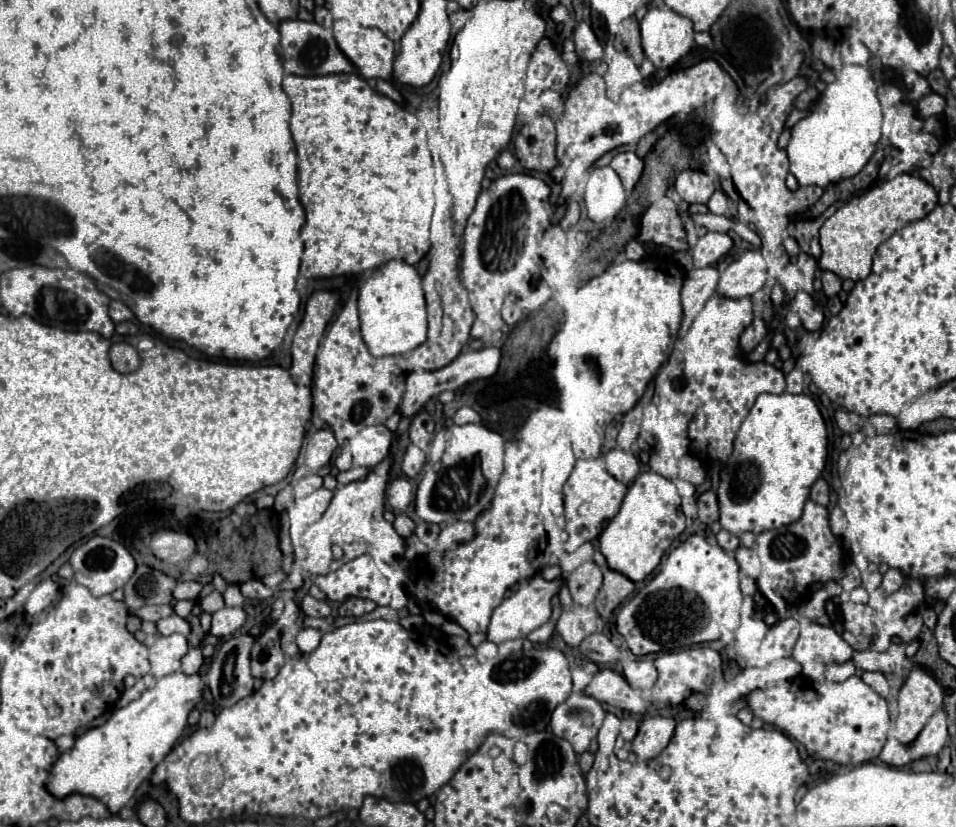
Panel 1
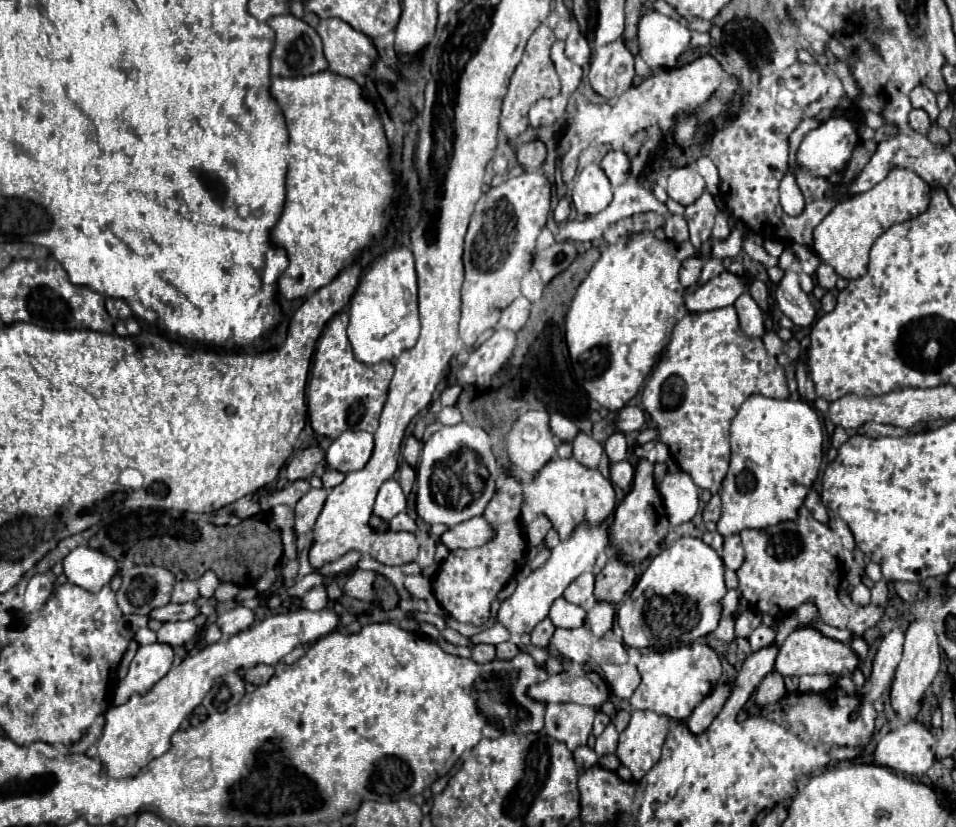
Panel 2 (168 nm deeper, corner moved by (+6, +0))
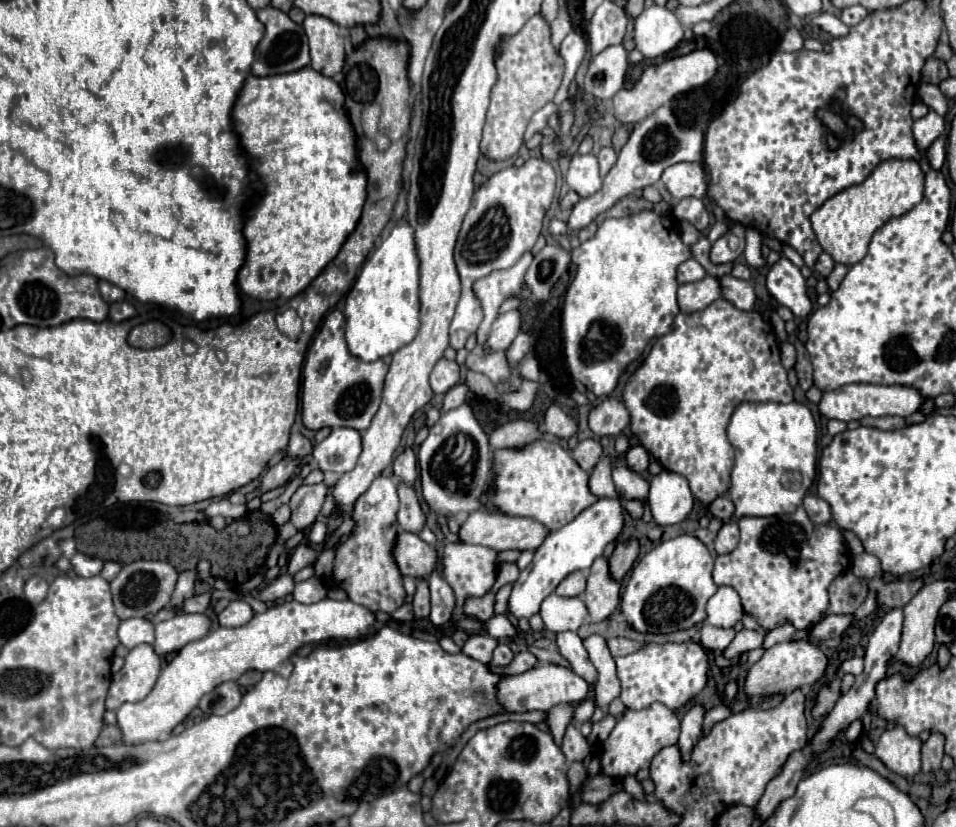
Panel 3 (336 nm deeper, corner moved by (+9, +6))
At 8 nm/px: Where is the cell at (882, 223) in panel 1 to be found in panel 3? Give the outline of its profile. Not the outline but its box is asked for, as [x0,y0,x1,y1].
[811,158,925,266]

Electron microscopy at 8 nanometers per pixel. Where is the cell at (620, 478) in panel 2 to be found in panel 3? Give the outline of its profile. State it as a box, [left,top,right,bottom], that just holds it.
[613,466,647,500]

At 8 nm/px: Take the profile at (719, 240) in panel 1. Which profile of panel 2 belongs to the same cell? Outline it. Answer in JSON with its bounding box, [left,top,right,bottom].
[680,256,702,288]

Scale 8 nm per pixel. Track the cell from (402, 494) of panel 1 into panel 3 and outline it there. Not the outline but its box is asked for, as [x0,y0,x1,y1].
[333,476,405,614]

